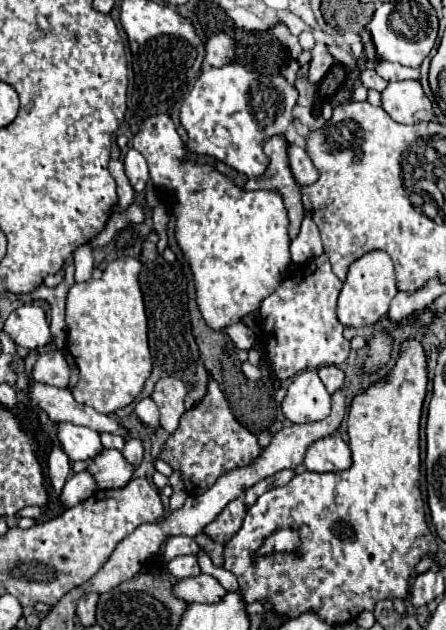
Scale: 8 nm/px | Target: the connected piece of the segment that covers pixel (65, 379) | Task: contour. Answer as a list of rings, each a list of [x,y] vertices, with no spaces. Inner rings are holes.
[[[59,351],[43,353],[33,365],[33,379],[53,387],[67,387],[69,383],[69,365]]]

